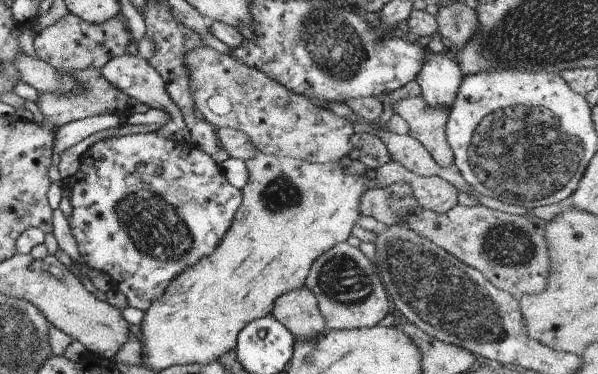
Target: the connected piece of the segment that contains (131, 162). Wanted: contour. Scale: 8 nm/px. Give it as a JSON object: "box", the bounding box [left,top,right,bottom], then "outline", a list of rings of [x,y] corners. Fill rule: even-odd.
{"box":[67,133,242,312],"outline":[[[156,133],[126,135],[126,137],[114,137],[100,141],[90,147],[81,157],[81,165],[74,175],[74,187],[70,195],[71,214],[67,217],[68,226],[72,235],[78,242],[80,257],[90,267],[108,274],[112,278],[112,286],[115,290],[124,294],[128,300],[128,306],[146,312],[151,303],[162,299],[171,282],[180,276],[185,270],[196,266],[203,258],[209,257],[217,249],[217,245],[223,241],[224,235],[232,226],[235,214],[242,204],[242,193],[233,187],[223,175],[220,165],[216,164],[212,157],[197,149],[192,143],[178,143],[173,140],[159,137]]]}

